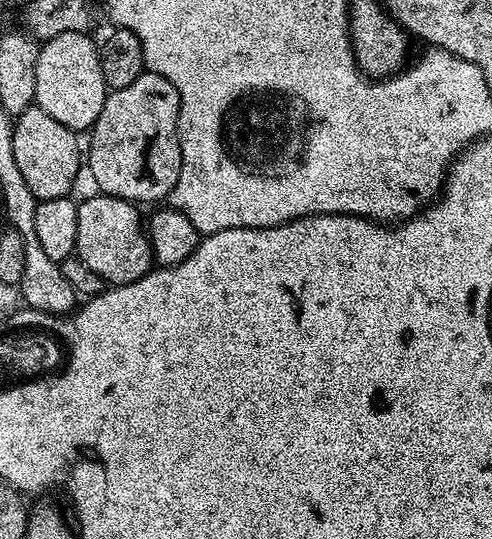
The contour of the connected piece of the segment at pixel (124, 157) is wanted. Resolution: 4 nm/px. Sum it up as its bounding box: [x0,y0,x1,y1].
[86,70,182,205]

